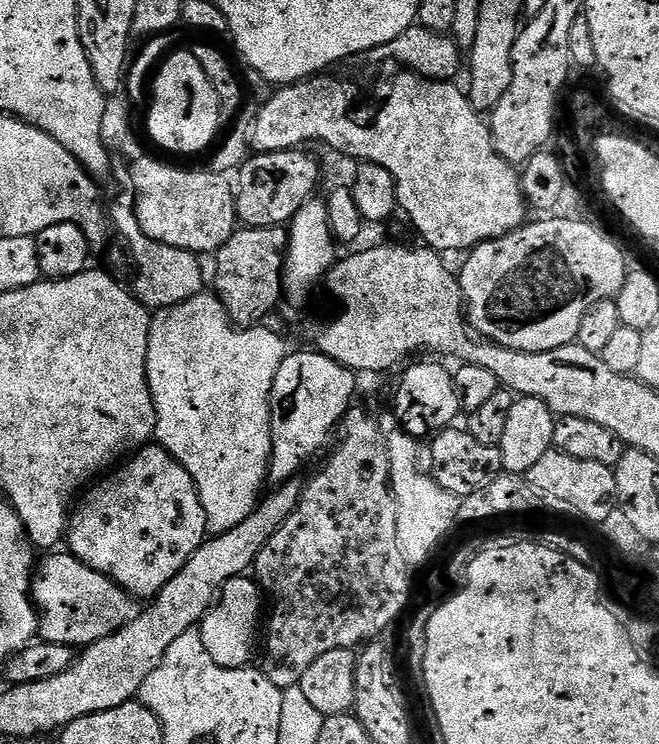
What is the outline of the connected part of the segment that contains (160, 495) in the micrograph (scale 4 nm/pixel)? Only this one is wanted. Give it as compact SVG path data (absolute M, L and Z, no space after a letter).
M145 446L124 463L108 474L113 476L105 475L99 483L92 486L97 488L89 487L88 497L80 505L75 505L66 529L66 548L83 564L98 570L125 588L131 596L155 598L162 586L166 586L166 582L170 582L170 578L182 570L194 550L198 550L204 543L208 536L206 514L202 510L200 495L190 474L186 474L186 470L165 448Z

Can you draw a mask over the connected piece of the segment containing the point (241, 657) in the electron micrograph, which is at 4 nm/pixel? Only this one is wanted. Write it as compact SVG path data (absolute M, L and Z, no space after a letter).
M248 576L236 577L224 583L215 602L198 627L202 646L214 662L223 668L246 668L253 663L252 651L256 648L256 631L261 631L259 585Z

